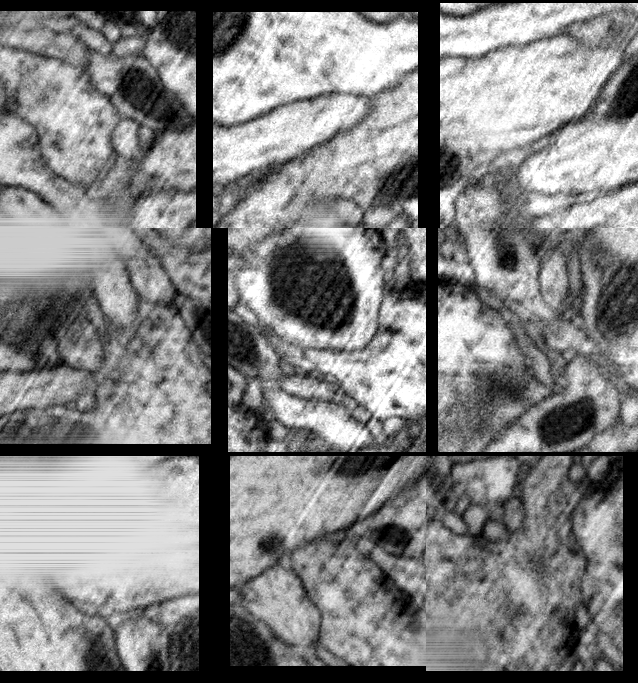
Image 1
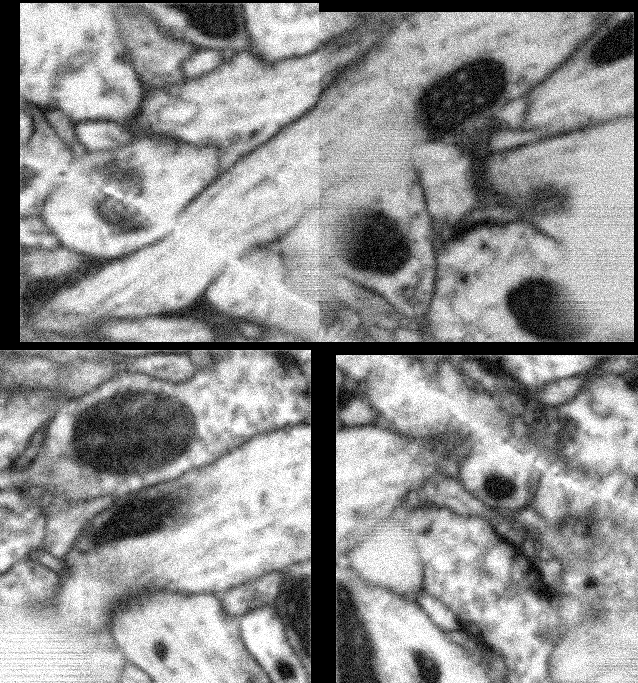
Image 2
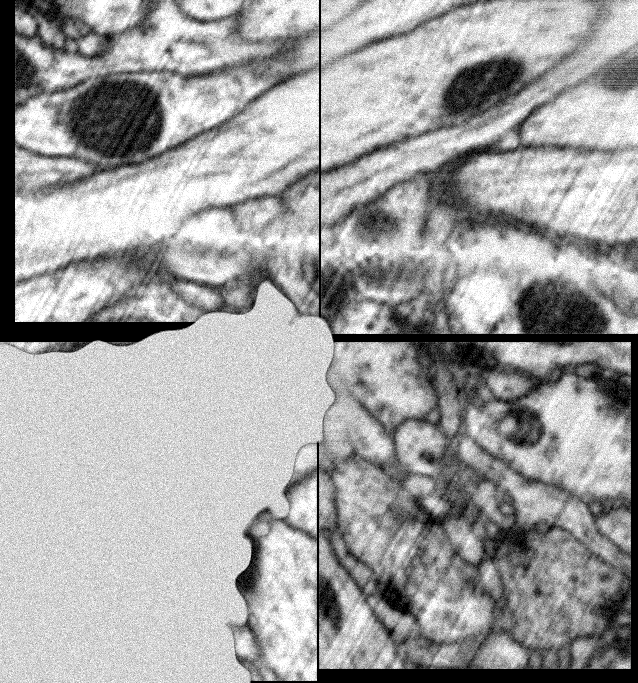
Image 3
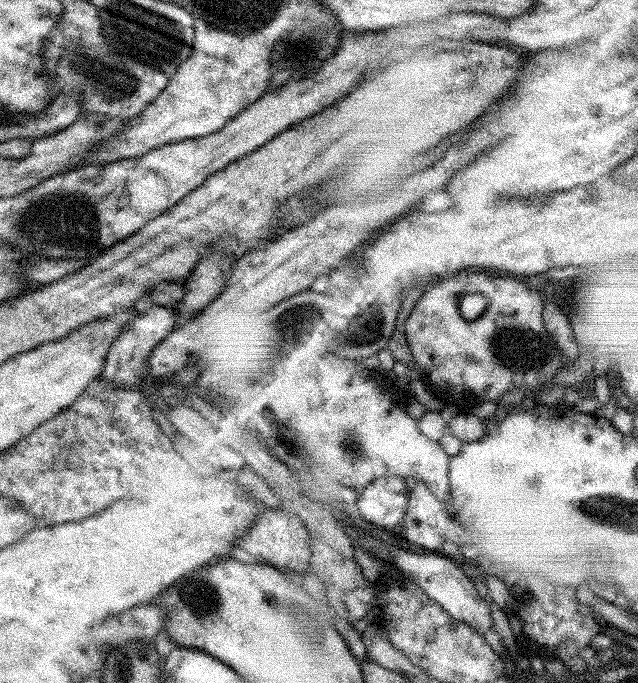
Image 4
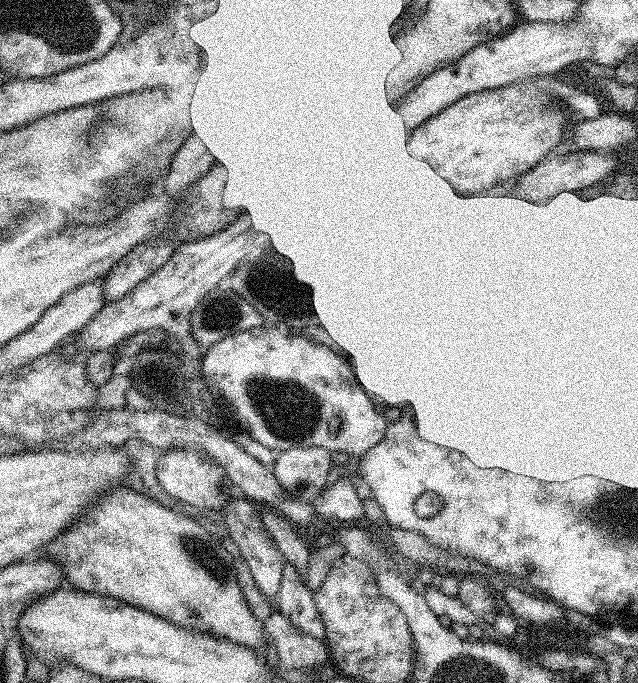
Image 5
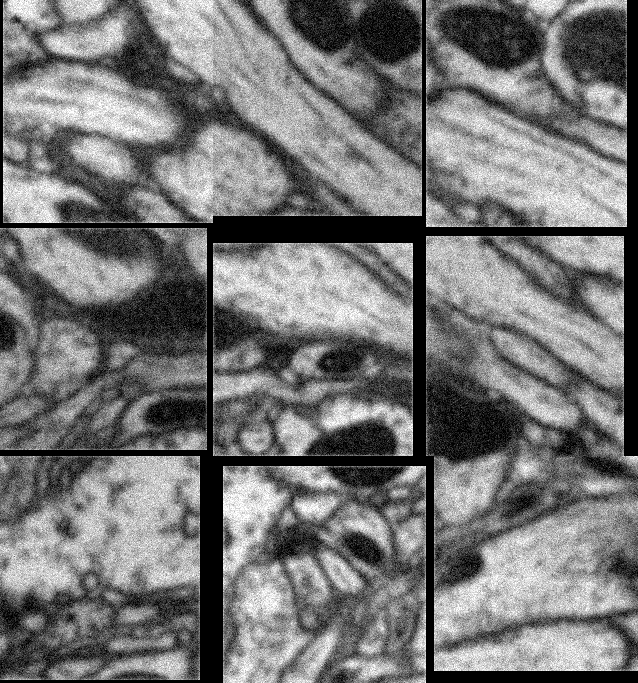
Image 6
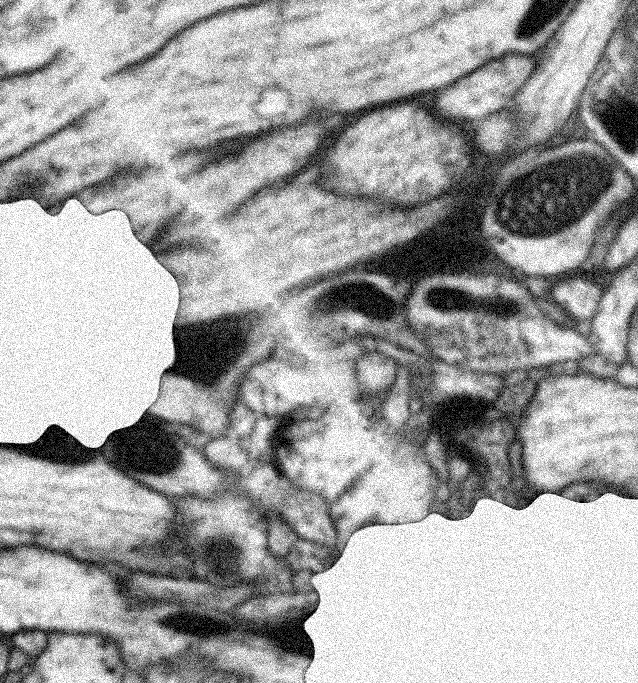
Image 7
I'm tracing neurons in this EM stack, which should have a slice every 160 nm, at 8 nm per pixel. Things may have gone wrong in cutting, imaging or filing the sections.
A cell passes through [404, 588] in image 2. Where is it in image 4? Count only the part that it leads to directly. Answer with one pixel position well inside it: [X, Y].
[278, 538]

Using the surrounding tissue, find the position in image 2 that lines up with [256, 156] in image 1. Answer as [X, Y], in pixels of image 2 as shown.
[324, 87]

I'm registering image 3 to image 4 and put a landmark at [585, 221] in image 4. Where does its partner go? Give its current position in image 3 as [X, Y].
[616, 192]

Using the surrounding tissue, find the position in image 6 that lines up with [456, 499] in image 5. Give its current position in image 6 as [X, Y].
[164, 521]

